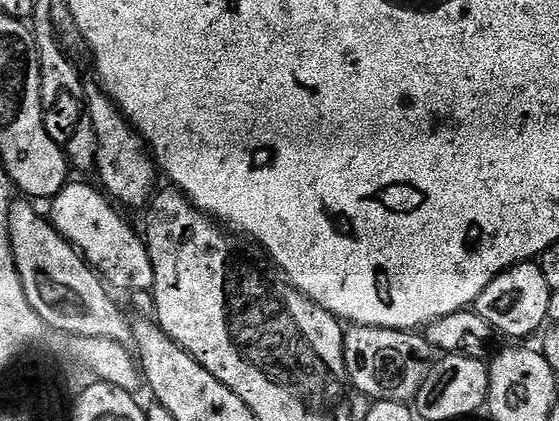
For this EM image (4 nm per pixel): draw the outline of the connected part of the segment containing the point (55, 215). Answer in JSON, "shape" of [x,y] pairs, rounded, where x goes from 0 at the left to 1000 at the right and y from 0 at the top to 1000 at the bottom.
{"shape":[[[122,432],[89,475],[89,532],[109,568],[122,572],[148,610],[150,625],[186,667],[195,686],[238,684],[263,696],[272,679],[272,634],[258,572],[240,561],[220,518],[199,494],[195,473],[177,451],[154,437]]]}

